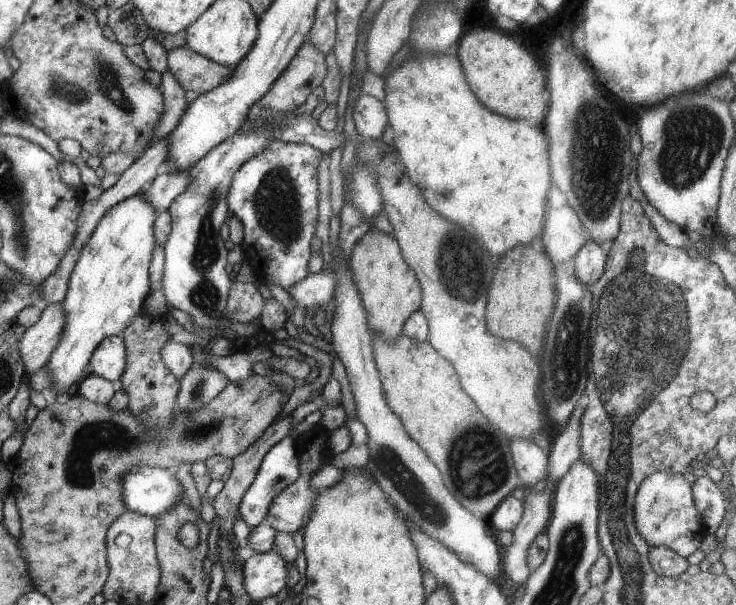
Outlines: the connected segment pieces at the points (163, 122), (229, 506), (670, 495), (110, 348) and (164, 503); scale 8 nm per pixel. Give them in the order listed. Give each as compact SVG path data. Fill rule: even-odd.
M165 70L161 74L158 88L161 90L161 94L163 94L165 110L163 110L163 116L159 116L159 122L156 122L155 134L149 140L151 143L161 140L163 136L167 136L177 126L179 117L188 103L183 89L179 86L179 82L171 76L169 70Z
M292 412L287 415L283 415L279 420L271 422L267 428L261 433L261 436L258 438L257 442L252 442L247 450L237 454L232 458L232 467L229 472L229 476L225 480L222 489L215 497L211 499L212 507L214 508L214 516L219 524L221 531L230 530L233 526L234 514L238 509L238 504L241 500L241 497L245 494L245 491L251 482L255 478L257 467L261 464L263 456L265 453L278 441L281 440L284 436L289 435L291 428L291 416Z
M657 471L644 478L633 498L633 524L649 548L664 546L683 558L700 548L705 532L701 526L699 512L695 510L692 483L688 473L671 474Z
M117 335L105 336L89 356L91 374L108 381L118 381L120 374L123 374L125 358L123 340Z
M137 466L123 474L121 494L127 511L150 517L171 510L186 498L174 471L155 466Z

